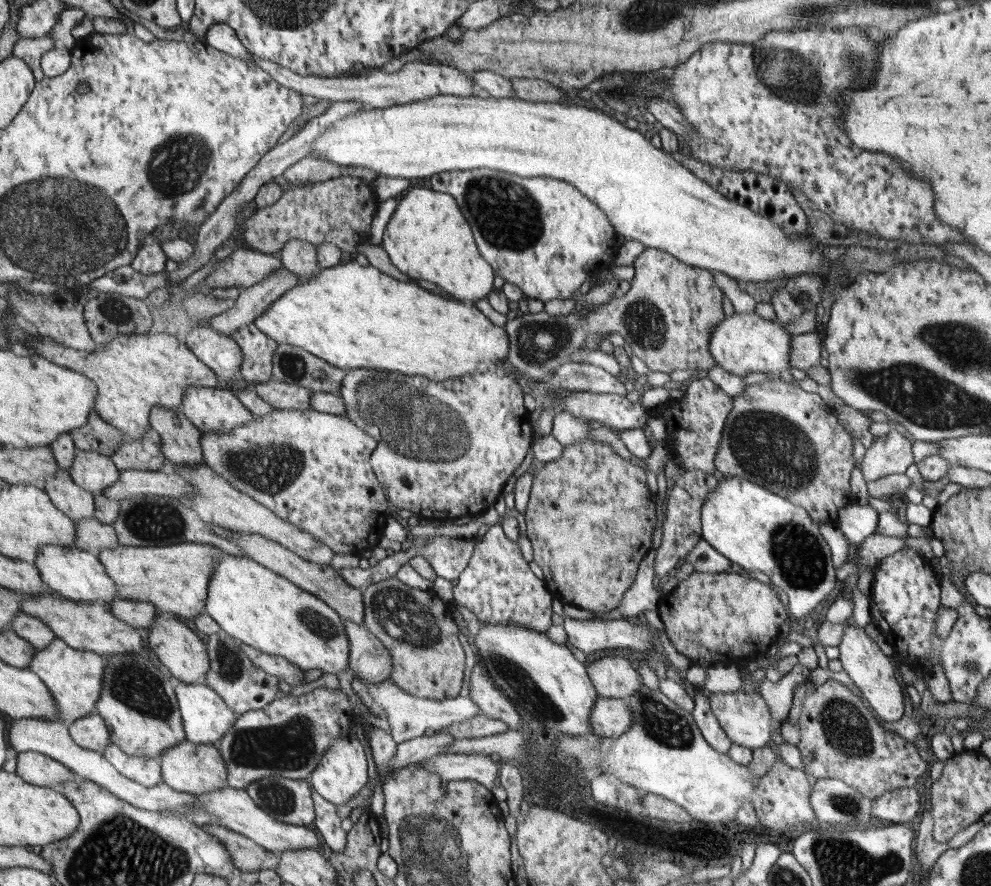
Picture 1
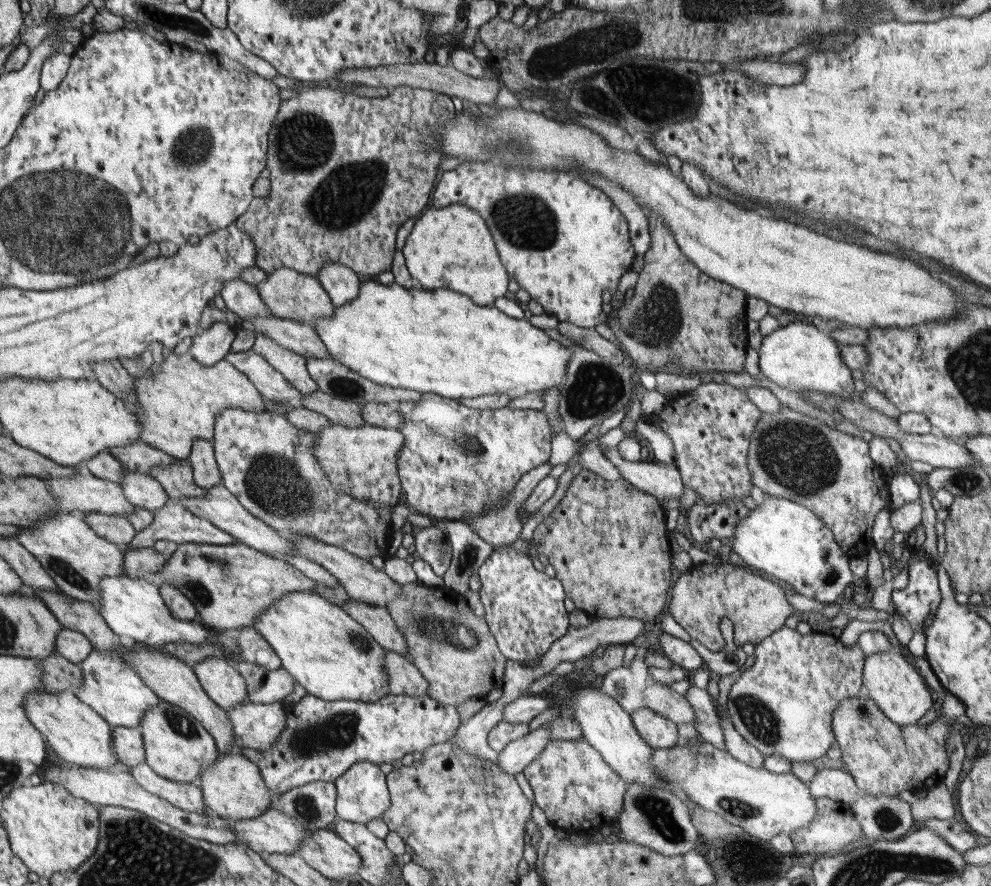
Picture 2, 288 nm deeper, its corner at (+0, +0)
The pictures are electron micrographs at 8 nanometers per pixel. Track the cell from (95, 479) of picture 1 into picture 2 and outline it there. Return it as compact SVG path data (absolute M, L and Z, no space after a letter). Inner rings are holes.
M123 470L123 478L119 480L119 486L121 486L123 498L135 508L155 512L165 508L171 502L163 492L163 488L157 484L157 480L145 474L137 474L137 472L131 474Z

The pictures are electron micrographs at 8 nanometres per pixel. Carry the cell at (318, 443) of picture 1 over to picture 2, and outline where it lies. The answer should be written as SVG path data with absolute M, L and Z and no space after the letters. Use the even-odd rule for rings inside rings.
M327 426L315 432L315 460L323 468L331 488L335 492L347 494L355 500L365 500L375 508L387 508L387 504L397 504L397 498L403 490L399 486L399 464L397 456L405 446L405 436L399 430L387 430L379 426Z

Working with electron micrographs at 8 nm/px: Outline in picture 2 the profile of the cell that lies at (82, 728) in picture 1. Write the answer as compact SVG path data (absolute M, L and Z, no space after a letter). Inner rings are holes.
M113 726L111 746L119 756L123 768L145 764L145 748L141 740L141 728L121 728Z

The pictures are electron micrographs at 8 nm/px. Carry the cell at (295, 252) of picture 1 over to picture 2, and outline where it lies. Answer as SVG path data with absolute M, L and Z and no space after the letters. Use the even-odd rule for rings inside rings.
M325 262L317 274L317 280L335 306L345 306L359 296L361 276L343 264Z

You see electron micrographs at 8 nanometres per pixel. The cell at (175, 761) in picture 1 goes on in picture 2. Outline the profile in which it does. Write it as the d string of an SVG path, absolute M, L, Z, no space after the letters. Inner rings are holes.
M219 752L219 758L211 766L203 768L199 788L203 790L205 808L209 810L211 816L217 816L217 818L231 818L231 820L257 818L271 808L271 800L273 800L273 792L265 784L265 778L259 766L249 762L243 754L237 754L237 752L231 752L231 754Z

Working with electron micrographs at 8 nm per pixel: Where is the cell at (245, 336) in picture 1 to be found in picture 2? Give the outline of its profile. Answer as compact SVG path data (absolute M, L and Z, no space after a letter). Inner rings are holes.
M257 334L255 346L253 346L251 350L253 350L255 354L261 354L261 356L263 356L263 358L265 358L275 370L279 370L279 372L287 378L287 384L295 386L299 392L303 392L303 394L311 394L311 392L317 392L317 390L319 390L319 384L311 378L311 374L309 374L309 370L307 370L307 358L305 358L305 356L295 354L295 352L291 352L291 350L279 346L275 340L271 340L271 338L265 336L265 334Z

